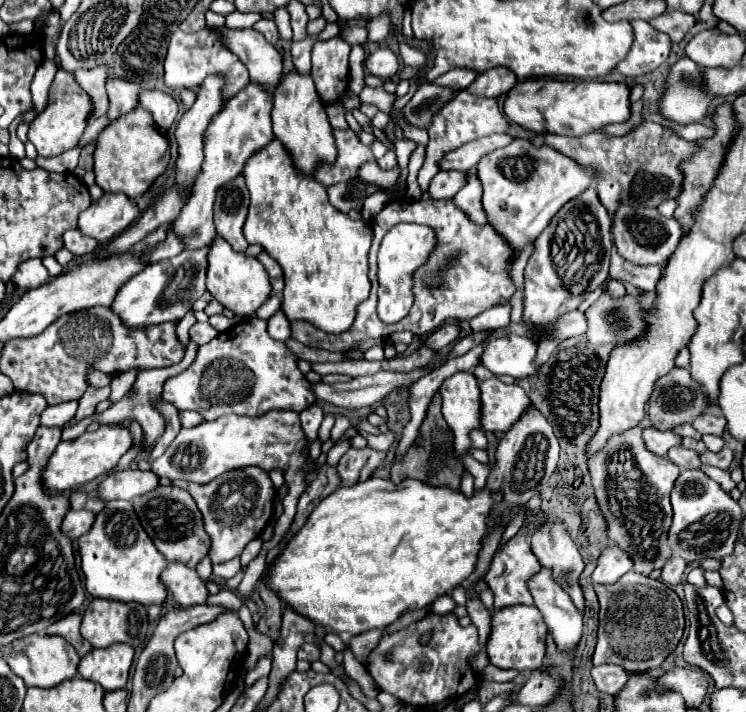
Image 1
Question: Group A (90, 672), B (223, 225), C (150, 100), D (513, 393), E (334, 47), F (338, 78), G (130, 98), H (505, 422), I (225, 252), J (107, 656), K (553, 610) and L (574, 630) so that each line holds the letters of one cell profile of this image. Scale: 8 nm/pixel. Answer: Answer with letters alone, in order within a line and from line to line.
A J
B
C
D H
E F
G
I
K L

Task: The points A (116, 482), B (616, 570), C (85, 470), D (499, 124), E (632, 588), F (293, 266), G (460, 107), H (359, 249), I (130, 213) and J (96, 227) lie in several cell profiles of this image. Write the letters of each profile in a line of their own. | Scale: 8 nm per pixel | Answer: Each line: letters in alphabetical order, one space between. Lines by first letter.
A
B
C
D G
E
F H
I J

